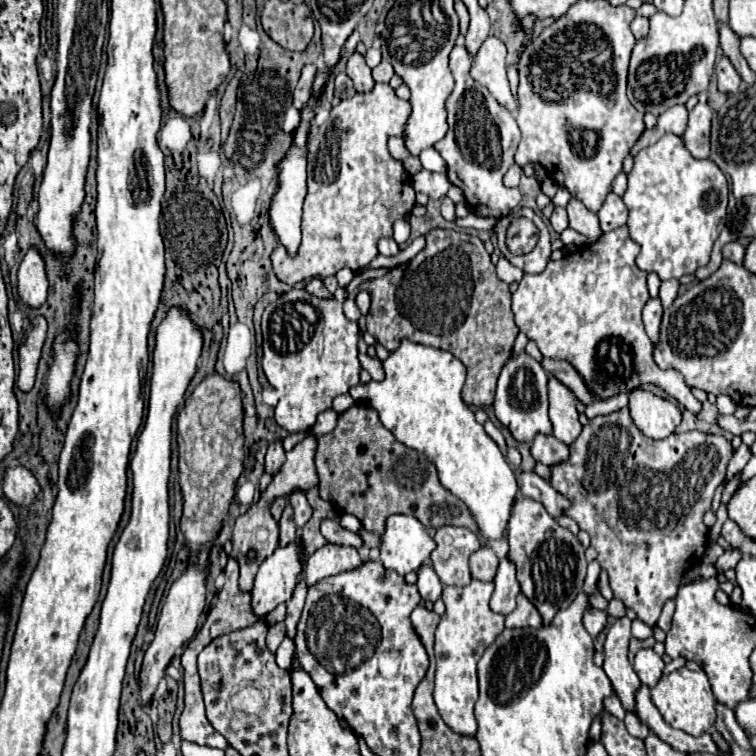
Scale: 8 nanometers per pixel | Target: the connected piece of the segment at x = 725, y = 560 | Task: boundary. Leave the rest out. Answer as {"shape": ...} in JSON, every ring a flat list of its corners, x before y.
{"shape":[[728,548,728,550,716,560,718,572,724,572,724,570,728,570,728,568,734,568,734,566,740,562,740,558,742,558,742,552,740,552,738,548]]}

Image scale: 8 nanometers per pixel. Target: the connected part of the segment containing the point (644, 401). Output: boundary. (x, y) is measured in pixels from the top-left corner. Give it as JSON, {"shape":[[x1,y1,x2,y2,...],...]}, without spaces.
{"shape":[[634,388,630,392,630,414,636,426,650,438,666,438,682,422,682,412,670,400,650,390]]}

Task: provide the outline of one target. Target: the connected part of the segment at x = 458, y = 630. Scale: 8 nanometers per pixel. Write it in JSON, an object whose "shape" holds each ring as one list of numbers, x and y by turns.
{"shape":[[472,578,468,586,444,586,442,600,446,604,446,612,440,618,436,628,436,686,434,686,434,702,442,720,458,734,474,736,476,734,476,718,474,704,478,700,478,676,476,664,488,644,496,640,496,636,504,630,504,616,490,610,488,600,492,596,494,582,480,582]]}

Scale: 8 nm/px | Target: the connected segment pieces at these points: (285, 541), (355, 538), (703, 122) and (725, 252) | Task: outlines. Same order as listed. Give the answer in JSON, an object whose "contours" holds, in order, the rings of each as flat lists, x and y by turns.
{"contours":[[[286,506,280,518,280,546,288,546,290,542,298,540,298,530,292,518,292,508]],[[324,520,324,522,320,524,320,530,322,530,322,534,324,534,324,538,326,538,328,542,350,544,350,546,356,546,356,548,362,546,360,536,358,536,358,534,352,534,352,532,348,532,348,530,342,530,340,524,338,524,338,520]],[[698,102,690,110,690,120,682,138,694,158,708,158,710,154,710,120,712,108,706,102]],[[730,242,722,248,722,258,724,260,730,260,734,264,742,264,744,260,744,246,738,244,738,242]]]}

